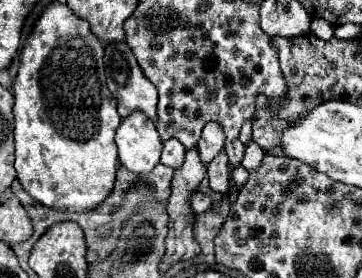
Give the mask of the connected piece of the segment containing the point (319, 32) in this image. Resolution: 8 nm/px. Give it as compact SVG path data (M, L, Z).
M312 19L312 33L320 39L332 39L334 35L334 27L330 23L326 23L324 19Z

